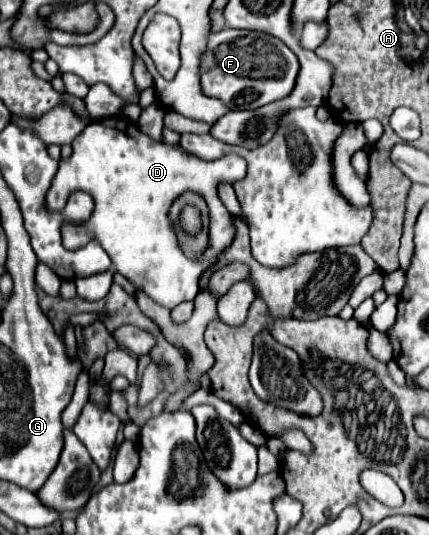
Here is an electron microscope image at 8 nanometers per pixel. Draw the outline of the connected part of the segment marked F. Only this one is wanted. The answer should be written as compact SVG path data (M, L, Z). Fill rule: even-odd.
M249 30L211 32L207 50L201 54L201 90L205 96L221 98L229 110L255 110L291 94L297 80L297 56L277 38ZM247 96L257 98L247 100Z

